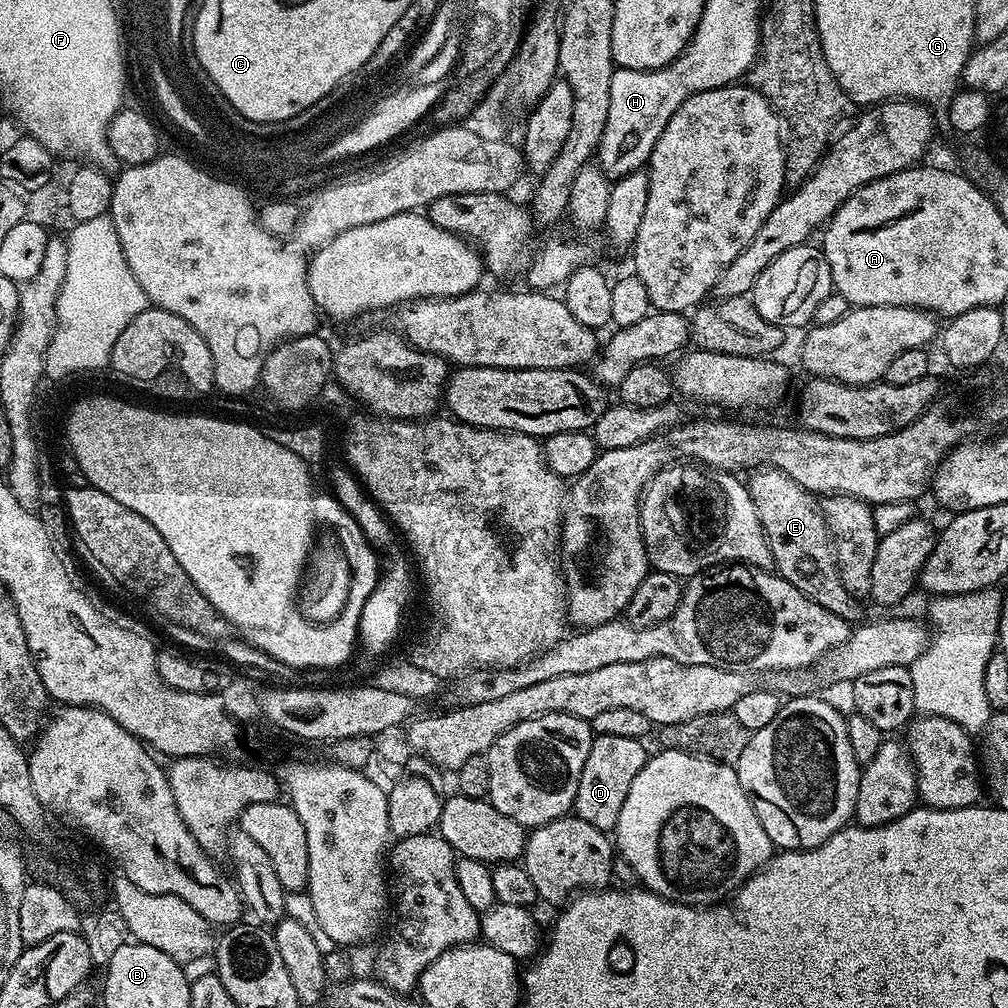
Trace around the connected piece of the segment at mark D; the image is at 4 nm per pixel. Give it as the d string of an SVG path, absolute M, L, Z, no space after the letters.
M596 736L590 746L590 754L586 754L586 766L582 766L582 778L578 778L578 794L574 805L574 815L582 818L582 822L590 822L590 826L594 826L598 830L606 833L611 833L615 829L618 822L618 814L622 814L622 805L626 803L626 794L630 794L630 785L634 783L634 778L638 778L638 770L642 770L642 766L648 760L649 749L644 749L646 746L644 740L635 740L634 738L614 738L613 736Z

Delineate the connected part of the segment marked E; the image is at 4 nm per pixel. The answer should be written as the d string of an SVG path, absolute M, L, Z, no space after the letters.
M757 469L749 475L746 483L755 513L767 536L777 575L850 626L863 623L866 616L860 609L861 601L849 594L841 581L824 513L815 497L776 469Z

